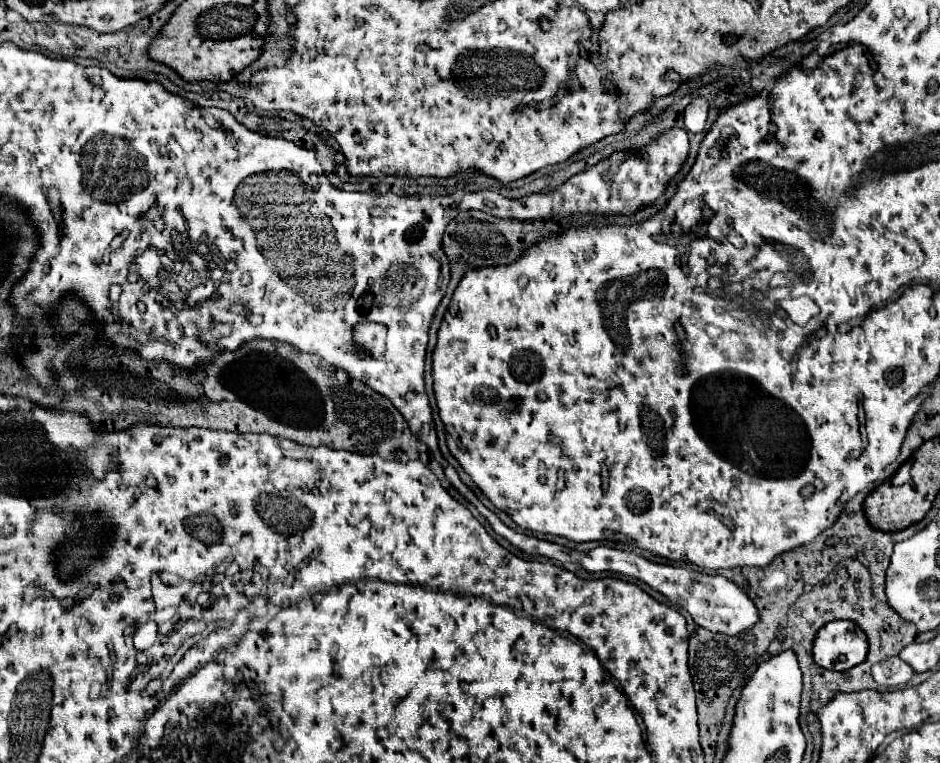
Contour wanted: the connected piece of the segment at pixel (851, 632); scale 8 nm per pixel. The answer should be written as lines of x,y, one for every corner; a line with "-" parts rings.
829,621
813,641
813,661
819,667
847,671
867,657
867,637
853,621

